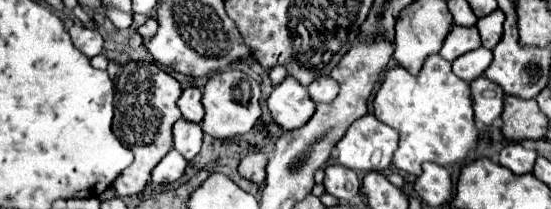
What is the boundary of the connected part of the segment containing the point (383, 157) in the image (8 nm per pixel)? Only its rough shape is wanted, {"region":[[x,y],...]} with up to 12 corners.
{"region":[[373,114],[337,142],[351,170],[387,170],[397,132]]}

